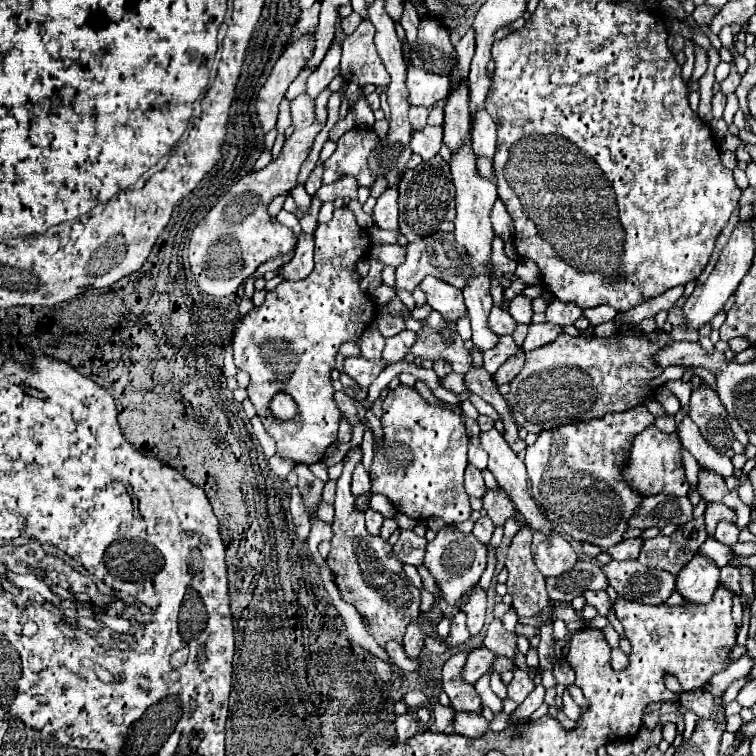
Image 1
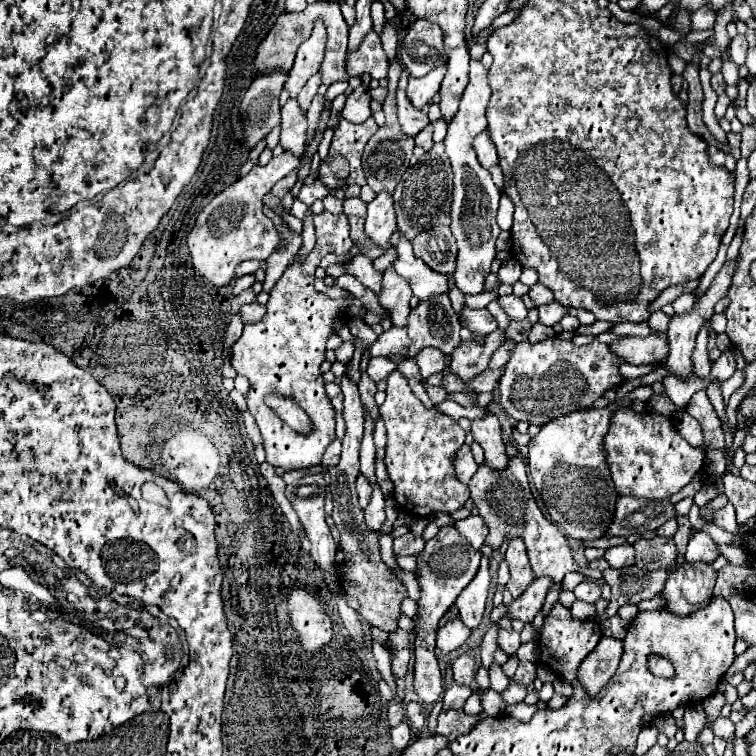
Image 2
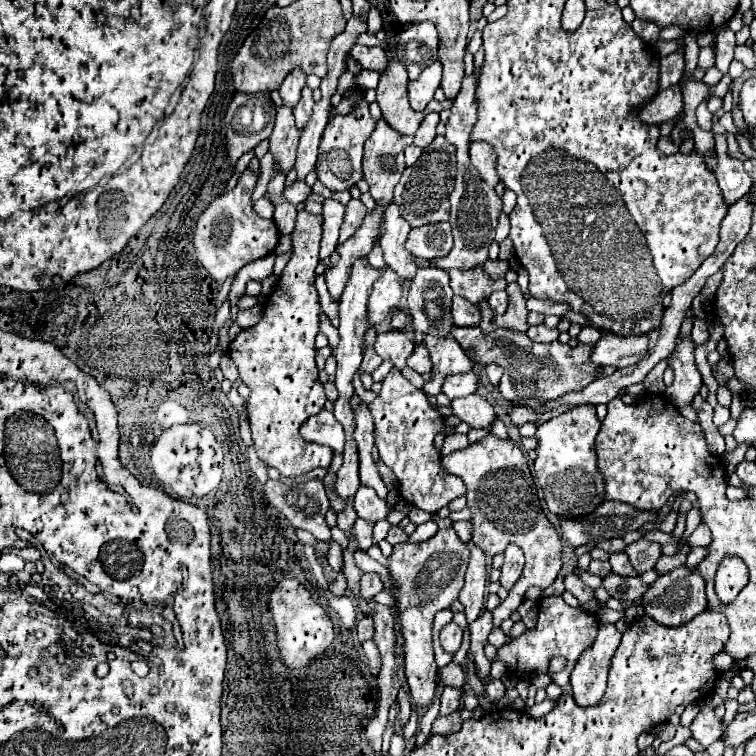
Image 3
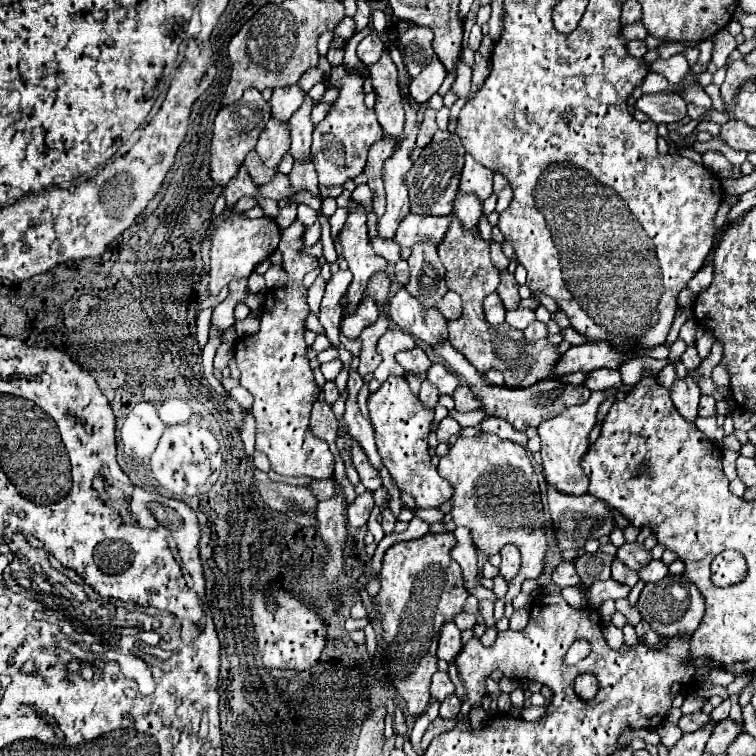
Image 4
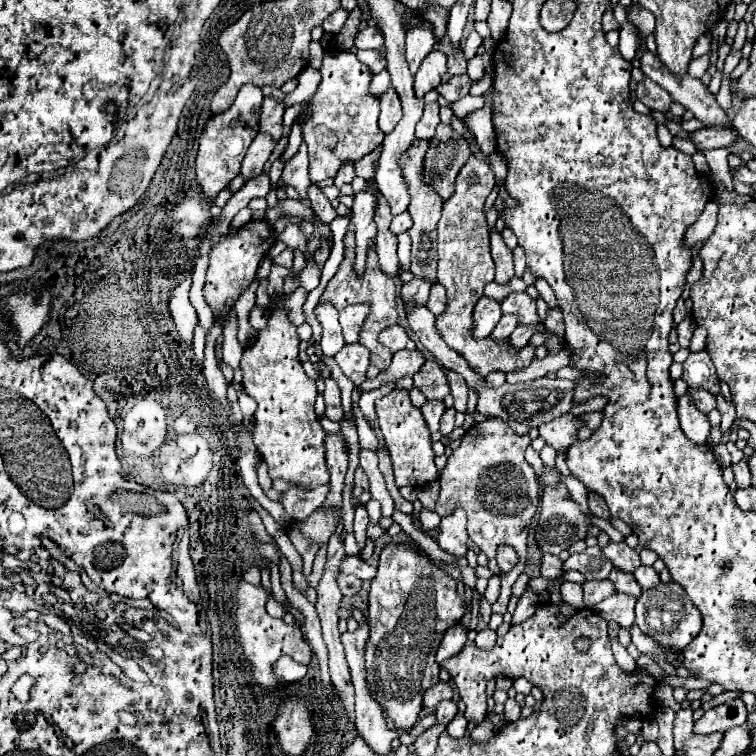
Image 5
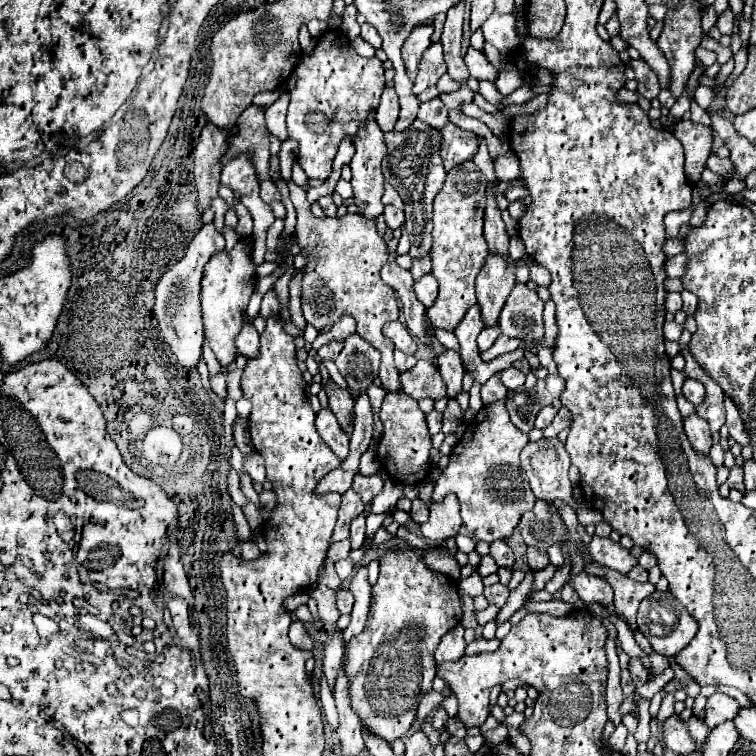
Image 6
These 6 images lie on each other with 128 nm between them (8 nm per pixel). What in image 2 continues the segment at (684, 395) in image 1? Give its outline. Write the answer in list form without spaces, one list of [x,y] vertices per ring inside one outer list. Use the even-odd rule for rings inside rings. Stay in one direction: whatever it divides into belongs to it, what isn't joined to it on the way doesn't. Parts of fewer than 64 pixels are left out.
[[[625,362],[620,366],[619,372],[625,379],[633,380],[649,374],[653,369],[654,366],[650,364],[637,366]]]

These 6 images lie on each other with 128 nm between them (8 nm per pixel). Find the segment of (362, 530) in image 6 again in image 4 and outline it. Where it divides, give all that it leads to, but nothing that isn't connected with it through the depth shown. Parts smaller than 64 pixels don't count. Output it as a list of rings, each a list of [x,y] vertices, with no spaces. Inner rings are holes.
[[[366,490],[362,496],[356,496],[356,500],[348,506],[348,520],[350,520],[350,526],[360,530],[366,526],[368,522],[368,516],[372,512],[372,506],[374,506],[374,498],[372,498],[372,492]]]

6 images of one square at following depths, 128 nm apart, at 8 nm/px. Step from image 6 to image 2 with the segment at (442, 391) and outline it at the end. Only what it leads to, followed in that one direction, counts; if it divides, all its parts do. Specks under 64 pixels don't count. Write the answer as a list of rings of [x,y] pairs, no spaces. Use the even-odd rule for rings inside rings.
[[[500,368],[500,370],[486,370],[480,376],[476,376],[476,380],[464,382],[464,386],[466,386],[466,390],[472,390],[472,392],[492,392],[492,388],[500,380],[502,372],[504,372],[504,368]]]

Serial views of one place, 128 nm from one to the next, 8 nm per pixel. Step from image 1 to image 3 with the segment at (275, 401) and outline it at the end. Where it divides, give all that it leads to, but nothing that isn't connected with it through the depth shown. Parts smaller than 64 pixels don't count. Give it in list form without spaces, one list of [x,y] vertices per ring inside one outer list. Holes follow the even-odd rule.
[[[322,408],[318,414],[310,416],[300,426],[300,434],[304,440],[328,446],[338,454],[342,454],[342,450],[344,450],[344,430],[334,420],[334,414],[326,408]]]

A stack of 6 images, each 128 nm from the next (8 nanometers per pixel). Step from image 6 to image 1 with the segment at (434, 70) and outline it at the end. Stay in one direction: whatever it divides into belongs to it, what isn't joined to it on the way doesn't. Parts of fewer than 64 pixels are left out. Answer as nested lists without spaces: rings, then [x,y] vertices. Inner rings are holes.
[[[408,68],[406,78],[408,88],[408,100],[412,106],[426,106],[430,108],[438,100],[444,100],[450,92],[450,78],[440,76],[434,72],[428,72],[424,68]]]

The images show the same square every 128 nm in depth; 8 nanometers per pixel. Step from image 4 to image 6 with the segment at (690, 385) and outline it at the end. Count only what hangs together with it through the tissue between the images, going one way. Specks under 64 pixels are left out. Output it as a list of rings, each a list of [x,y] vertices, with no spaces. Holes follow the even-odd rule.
[[[694,414],[694,416],[684,418],[684,430],[686,430],[686,436],[688,436],[692,448],[698,454],[708,456],[710,454],[710,448],[712,448],[712,436],[710,436],[708,422]]]

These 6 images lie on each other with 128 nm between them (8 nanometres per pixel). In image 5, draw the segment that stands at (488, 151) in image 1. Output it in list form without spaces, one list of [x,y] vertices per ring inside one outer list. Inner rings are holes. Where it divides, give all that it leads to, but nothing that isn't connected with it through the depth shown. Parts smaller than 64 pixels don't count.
[[[470,156],[468,162],[458,172],[454,196],[450,196],[442,204],[442,212],[440,212],[442,216],[438,222],[438,282],[446,288],[448,306],[440,316],[436,316],[436,330],[442,336],[442,340],[450,348],[460,352],[468,360],[470,368],[480,376],[486,376],[494,370],[500,370],[500,372],[522,370],[534,358],[534,346],[526,346],[524,358],[520,358],[518,350],[514,350],[506,340],[502,342],[494,342],[490,338],[474,340],[470,336],[472,310],[478,298],[482,296],[484,286],[494,280],[488,222],[484,216],[484,202],[490,190],[494,188],[494,184],[496,184],[496,178],[488,162],[482,162]]]

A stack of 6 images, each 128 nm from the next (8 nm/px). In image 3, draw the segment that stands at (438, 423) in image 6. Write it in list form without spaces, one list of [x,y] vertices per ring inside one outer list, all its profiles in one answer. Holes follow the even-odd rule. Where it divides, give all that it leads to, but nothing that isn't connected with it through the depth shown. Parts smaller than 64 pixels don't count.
[[[400,308],[398,312],[392,312],[392,328],[396,328],[396,330],[404,330],[406,326],[410,326],[410,316]],[[424,336],[422,344],[428,348],[432,364],[434,364],[432,380],[428,384],[424,384],[424,388],[422,388],[426,396],[436,396],[440,392],[444,376],[454,374],[454,372],[472,370],[472,362],[468,360],[468,356],[460,348],[460,344],[454,340],[454,336],[446,336],[446,338]]]

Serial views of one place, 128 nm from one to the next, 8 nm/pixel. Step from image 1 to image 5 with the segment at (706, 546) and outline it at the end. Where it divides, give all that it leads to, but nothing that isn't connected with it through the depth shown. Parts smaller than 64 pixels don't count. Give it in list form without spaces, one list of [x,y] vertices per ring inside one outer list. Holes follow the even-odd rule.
[[[640,566],[636,572],[634,572],[634,578],[636,582],[642,586],[642,588],[650,588],[650,586],[656,586],[660,582],[658,574],[654,572],[654,568],[648,568],[648,566]]]

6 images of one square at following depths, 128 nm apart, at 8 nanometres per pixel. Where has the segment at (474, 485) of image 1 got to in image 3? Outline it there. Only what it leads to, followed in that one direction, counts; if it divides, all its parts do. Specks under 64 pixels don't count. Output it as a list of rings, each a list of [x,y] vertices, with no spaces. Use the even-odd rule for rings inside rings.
[[[454,432],[454,434],[448,434],[446,436],[446,440],[444,440],[444,448],[442,448],[442,456],[446,456],[446,454],[450,454],[450,452],[454,452],[456,448],[464,448],[464,446],[468,446],[468,438],[466,438],[466,434],[458,434],[458,432]]]

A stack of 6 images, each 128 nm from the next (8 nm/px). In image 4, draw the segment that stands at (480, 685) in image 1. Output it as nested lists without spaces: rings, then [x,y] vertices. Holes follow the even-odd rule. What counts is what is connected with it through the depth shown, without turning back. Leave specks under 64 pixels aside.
[[[478,432],[470,438],[464,438],[464,440],[460,436],[458,442],[450,448],[450,452],[440,458],[438,474],[454,488],[454,494],[450,498],[450,502],[452,502],[450,516],[452,516],[454,524],[470,528],[474,546],[480,552],[484,552],[486,556],[494,556],[494,554],[500,552],[500,548],[506,542],[512,542],[512,544],[518,546],[521,553],[521,568],[516,578],[508,582],[508,592],[504,596],[504,600],[510,602],[520,592],[520,586],[526,578],[538,578],[542,575],[547,551],[546,534],[542,530],[543,521],[539,521],[544,518],[545,523],[543,505],[540,501],[539,481],[534,468],[532,468],[532,462],[528,458],[528,452],[520,444],[516,444],[512,440],[502,440],[500,436],[488,434],[488,432]],[[532,510],[538,510],[538,520],[535,521],[533,526]]]

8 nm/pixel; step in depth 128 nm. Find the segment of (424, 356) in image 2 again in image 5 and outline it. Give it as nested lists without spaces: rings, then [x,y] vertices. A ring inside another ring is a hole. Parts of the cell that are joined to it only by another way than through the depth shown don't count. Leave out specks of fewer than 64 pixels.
[[[400,350],[394,354],[392,358],[392,364],[388,370],[380,372],[378,378],[367,379],[364,383],[358,386],[358,389],[377,389],[378,387],[386,384],[386,382],[392,382],[392,380],[400,380],[404,376],[412,376],[420,370],[420,366],[424,364],[424,356],[418,352],[418,350]],[[357,403],[352,404],[352,410],[356,419],[355,423],[357,426],[360,447],[377,452],[377,437],[365,420],[364,415]]]

